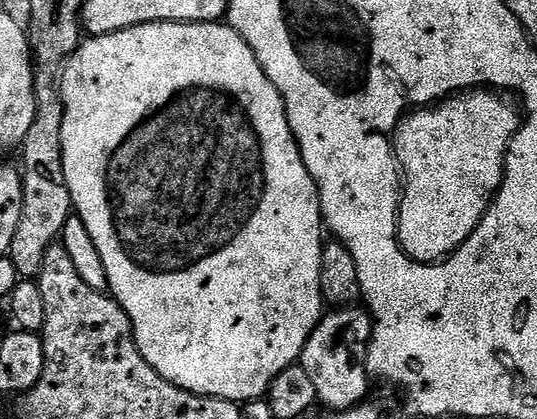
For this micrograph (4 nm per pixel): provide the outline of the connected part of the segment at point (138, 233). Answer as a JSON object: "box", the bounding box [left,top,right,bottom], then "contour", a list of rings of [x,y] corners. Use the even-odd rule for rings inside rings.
{"box":[58,21,326,403],"contour":[[[163,21],[162,23],[146,23],[138,27],[130,27],[117,33],[107,33],[101,37],[89,36],[87,39],[81,40],[80,46],[74,50],[72,56],[63,62],[62,72],[58,77],[58,88],[60,97],[64,101],[62,139],[60,140],[62,143],[62,167],[66,175],[66,187],[70,187],[72,208],[75,216],[80,217],[82,223],[86,225],[90,239],[94,239],[94,247],[98,247],[98,255],[102,255],[102,267],[106,267],[108,289],[111,296],[115,297],[116,302],[126,311],[126,315],[130,319],[138,351],[144,356],[146,363],[150,363],[150,367],[154,367],[154,371],[158,371],[158,375],[162,375],[162,379],[174,383],[179,389],[185,389],[203,397],[217,397],[237,403],[247,403],[263,398],[267,394],[268,388],[274,383],[275,377],[299,362],[302,347],[306,347],[306,339],[310,339],[314,327],[326,312],[326,302],[320,290],[322,255],[326,244],[326,226],[320,216],[320,196],[310,171],[306,171],[306,163],[302,159],[298,143],[292,134],[292,128],[288,125],[288,112],[284,110],[284,100],[278,87],[274,87],[274,83],[270,83],[270,79],[258,63],[252,48],[231,25],[227,23]]]}

